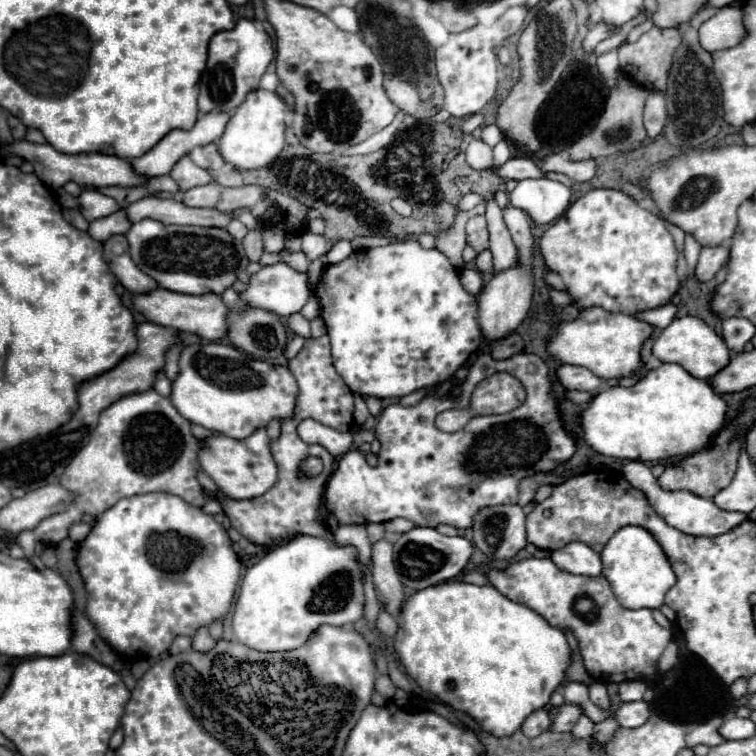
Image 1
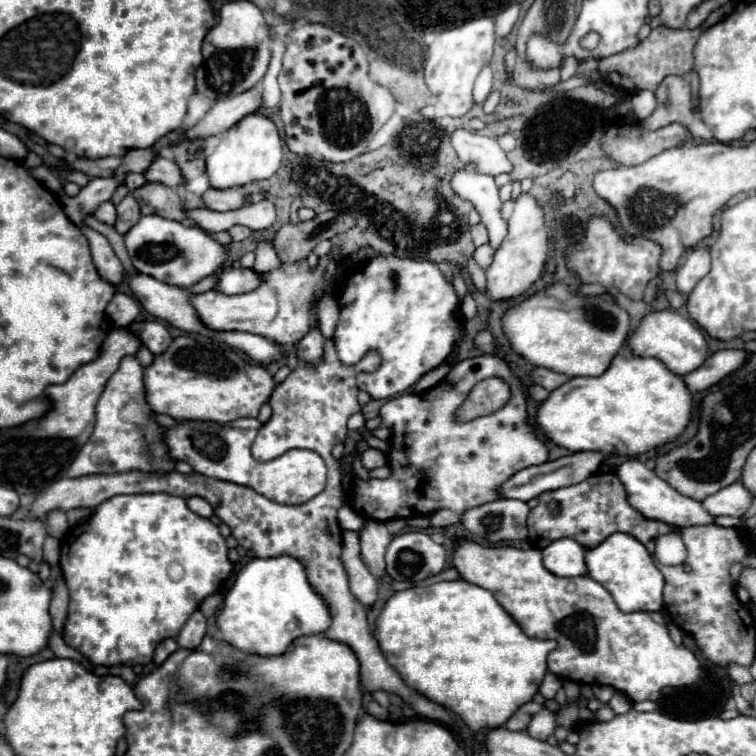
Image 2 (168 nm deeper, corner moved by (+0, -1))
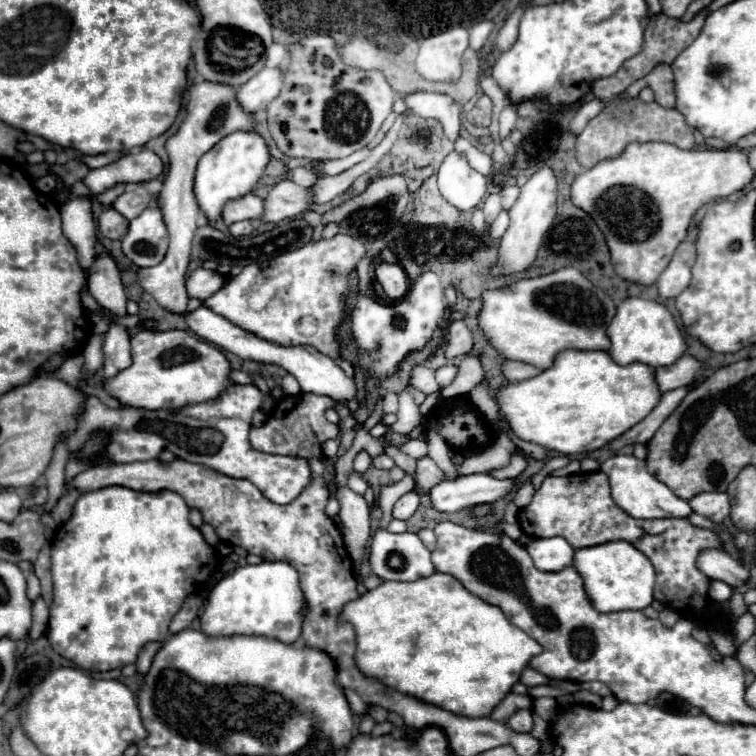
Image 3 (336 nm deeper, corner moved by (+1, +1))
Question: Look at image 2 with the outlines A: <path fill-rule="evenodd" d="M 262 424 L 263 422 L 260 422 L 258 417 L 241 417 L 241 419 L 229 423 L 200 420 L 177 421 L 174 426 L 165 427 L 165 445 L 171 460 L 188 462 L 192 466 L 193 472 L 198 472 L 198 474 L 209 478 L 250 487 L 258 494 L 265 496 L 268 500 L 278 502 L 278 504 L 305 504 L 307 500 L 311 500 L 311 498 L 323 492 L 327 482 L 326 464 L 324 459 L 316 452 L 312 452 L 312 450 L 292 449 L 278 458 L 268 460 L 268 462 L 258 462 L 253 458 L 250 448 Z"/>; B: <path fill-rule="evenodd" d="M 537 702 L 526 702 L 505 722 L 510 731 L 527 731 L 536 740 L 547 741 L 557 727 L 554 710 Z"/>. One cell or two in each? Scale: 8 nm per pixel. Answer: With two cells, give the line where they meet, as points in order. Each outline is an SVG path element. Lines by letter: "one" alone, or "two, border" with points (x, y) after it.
A: one
B: two, border (544, 706), (529, 720), (525, 727), (526, 730)

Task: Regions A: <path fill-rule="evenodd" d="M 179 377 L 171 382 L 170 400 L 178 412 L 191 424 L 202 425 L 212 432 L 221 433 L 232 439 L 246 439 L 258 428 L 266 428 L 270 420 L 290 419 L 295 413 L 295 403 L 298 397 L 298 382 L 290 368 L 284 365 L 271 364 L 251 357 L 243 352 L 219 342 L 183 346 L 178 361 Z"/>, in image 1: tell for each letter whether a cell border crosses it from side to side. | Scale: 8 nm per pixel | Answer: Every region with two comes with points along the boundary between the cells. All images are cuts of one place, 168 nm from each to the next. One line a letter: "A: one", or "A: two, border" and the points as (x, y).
A: one

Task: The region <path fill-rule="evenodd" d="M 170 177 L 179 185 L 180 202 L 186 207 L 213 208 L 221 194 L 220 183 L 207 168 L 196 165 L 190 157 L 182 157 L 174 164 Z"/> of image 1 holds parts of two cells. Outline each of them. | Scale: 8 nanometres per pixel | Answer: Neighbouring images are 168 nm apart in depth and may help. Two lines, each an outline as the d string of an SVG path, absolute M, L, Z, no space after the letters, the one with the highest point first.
M182 157L174 164L170 177L179 185L179 193L183 193L192 187L209 185L215 179L207 168L196 165L190 157Z
M214 182L209 185L192 187L183 193L180 193L180 202L186 204L186 207L193 208L213 208L218 202L221 194L220 183Z

